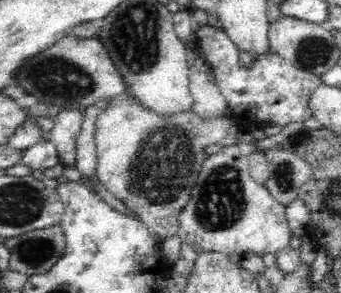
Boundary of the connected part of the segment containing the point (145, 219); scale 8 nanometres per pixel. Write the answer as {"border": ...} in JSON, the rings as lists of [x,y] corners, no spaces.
{"border":[[[123,93],[108,100],[104,109],[98,110],[96,117],[96,177],[111,192],[115,199],[122,201],[126,208],[143,222],[158,240],[176,236],[179,230],[179,214],[191,199],[198,173],[207,159],[205,149],[217,143],[222,148],[235,145],[239,131],[238,122],[229,115],[204,117],[189,111],[179,113],[159,113],[144,107],[138,97]]]}

